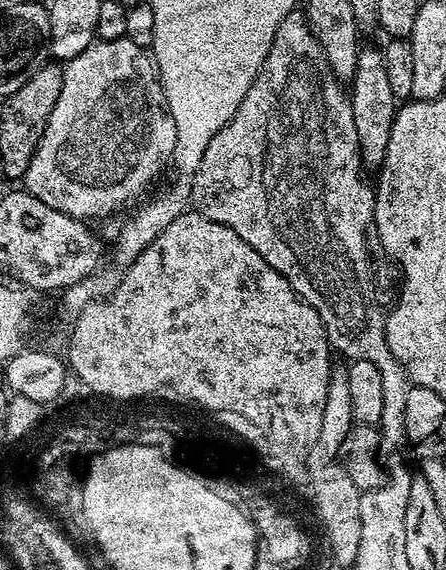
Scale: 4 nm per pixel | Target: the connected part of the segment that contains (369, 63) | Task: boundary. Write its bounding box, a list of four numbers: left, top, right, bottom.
[348,45,400,167]

